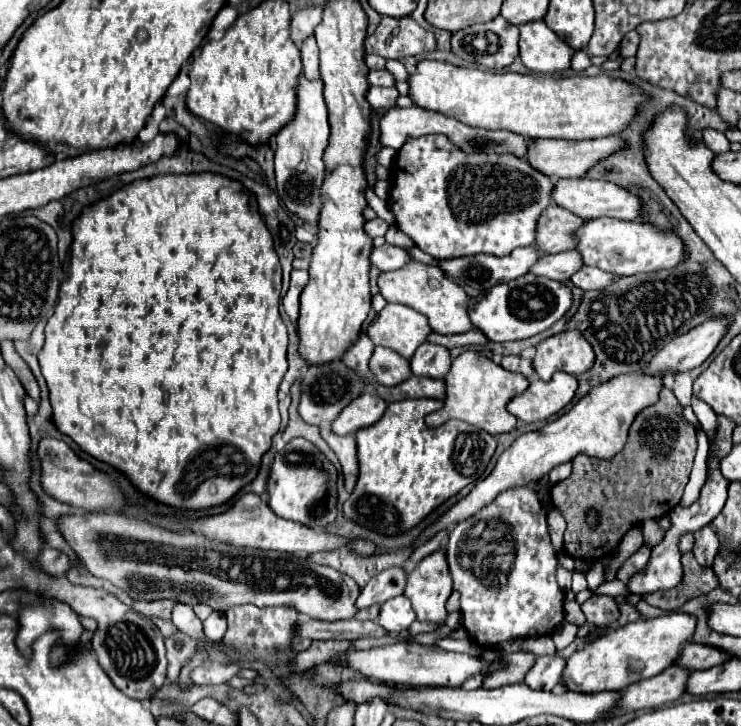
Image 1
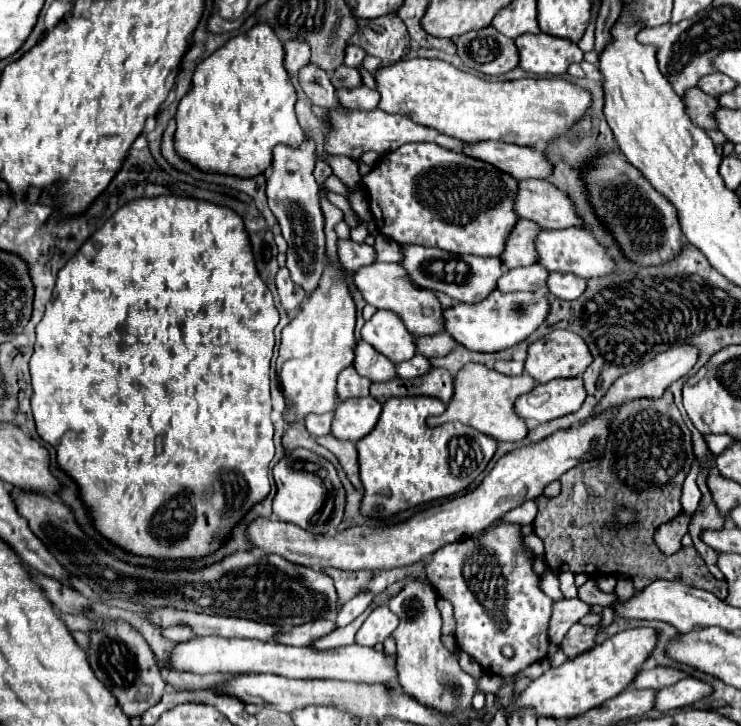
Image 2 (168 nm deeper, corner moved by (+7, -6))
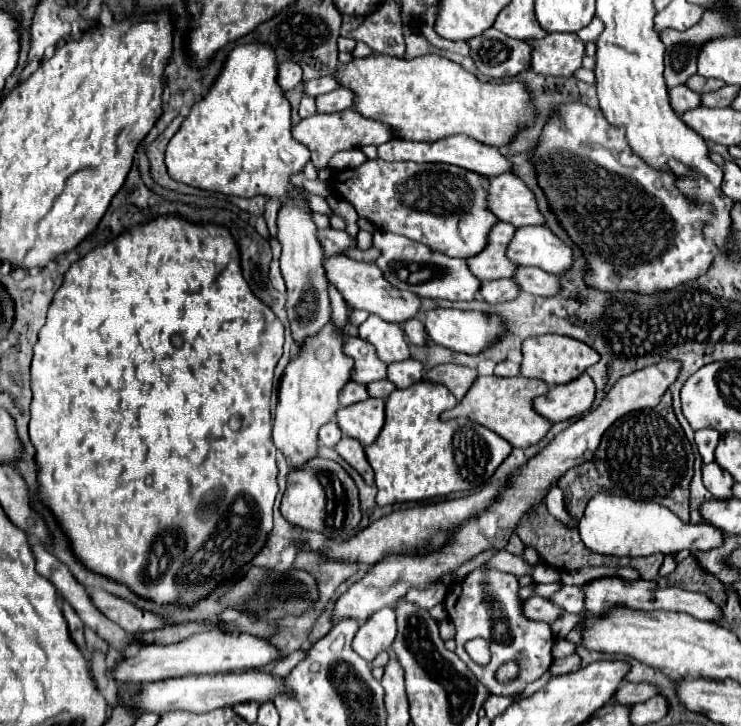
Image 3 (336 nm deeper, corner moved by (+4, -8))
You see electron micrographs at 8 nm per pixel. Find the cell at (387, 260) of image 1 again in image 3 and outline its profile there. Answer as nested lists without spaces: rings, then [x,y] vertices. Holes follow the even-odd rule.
[[[333,228],[319,230],[319,240],[323,242],[325,258],[345,254],[347,248],[357,248],[357,240],[351,234],[347,234],[345,230],[333,230]]]

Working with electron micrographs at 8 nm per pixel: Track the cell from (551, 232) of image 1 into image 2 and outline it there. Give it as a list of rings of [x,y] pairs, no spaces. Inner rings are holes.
[[[518,220],[516,228],[512,228],[512,234],[508,234],[508,244],[504,246],[504,252],[500,254],[500,260],[504,268],[518,268],[518,266],[530,266],[536,264],[538,254],[534,248],[534,238],[540,232],[538,224],[532,224],[532,220]]]

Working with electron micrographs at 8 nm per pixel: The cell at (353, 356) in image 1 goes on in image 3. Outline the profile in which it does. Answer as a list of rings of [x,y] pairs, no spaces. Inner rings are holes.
[[[349,380],[349,382],[341,388],[341,394],[339,394],[341,406],[351,406],[351,404],[361,402],[361,400],[367,400],[367,398],[369,398],[367,386],[365,386],[365,384],[359,384],[359,382],[353,382],[353,380]]]

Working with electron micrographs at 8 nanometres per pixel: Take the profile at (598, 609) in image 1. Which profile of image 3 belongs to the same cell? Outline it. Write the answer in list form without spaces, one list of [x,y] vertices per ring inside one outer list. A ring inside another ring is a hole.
[[[541,596],[527,598],[523,604],[523,612],[527,614],[527,618],[537,618],[537,620],[543,620],[549,624],[565,614],[565,610],[561,606],[557,606],[553,600],[541,598]]]

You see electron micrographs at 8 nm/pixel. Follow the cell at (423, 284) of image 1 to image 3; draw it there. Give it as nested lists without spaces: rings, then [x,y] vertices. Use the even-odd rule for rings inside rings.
[[[347,256],[339,258],[325,258],[325,272],[331,284],[337,286],[337,290],[343,294],[349,306],[357,310],[367,310],[371,314],[377,314],[379,318],[393,322],[393,324],[405,324],[409,318],[415,318],[419,308],[421,308],[421,298],[409,290],[399,290],[391,286],[385,278],[383,272],[379,270],[377,264],[365,264],[365,262],[355,262]]]

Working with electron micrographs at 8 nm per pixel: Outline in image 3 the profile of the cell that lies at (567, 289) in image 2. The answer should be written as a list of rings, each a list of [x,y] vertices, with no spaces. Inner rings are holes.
[[[519,266],[515,272],[515,280],[519,280],[519,286],[523,292],[537,294],[537,296],[555,296],[561,292],[561,282],[555,274],[549,274],[539,268],[527,268]]]

